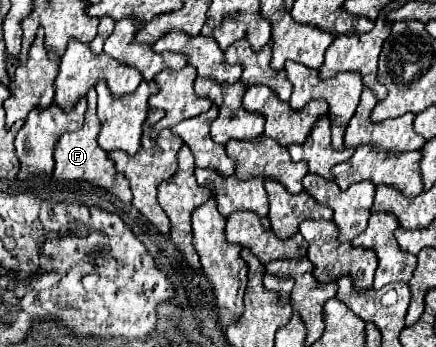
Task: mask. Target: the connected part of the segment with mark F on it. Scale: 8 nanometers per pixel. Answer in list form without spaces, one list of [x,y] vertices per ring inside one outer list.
[[[89,89],[87,93],[87,111],[85,111],[85,123],[79,131],[73,131],[73,133],[63,133],[57,141],[57,147],[55,147],[55,171],[53,175],[59,179],[59,181],[75,181],[75,179],[85,179],[97,187],[105,187],[107,191],[111,191],[113,195],[117,195],[121,201],[125,203],[131,203],[131,189],[129,189],[129,181],[117,173],[115,169],[115,163],[109,159],[109,155],[99,149],[99,143],[97,143],[97,135],[99,135],[99,129],[101,129],[101,121],[97,117],[97,93],[95,89]]]

